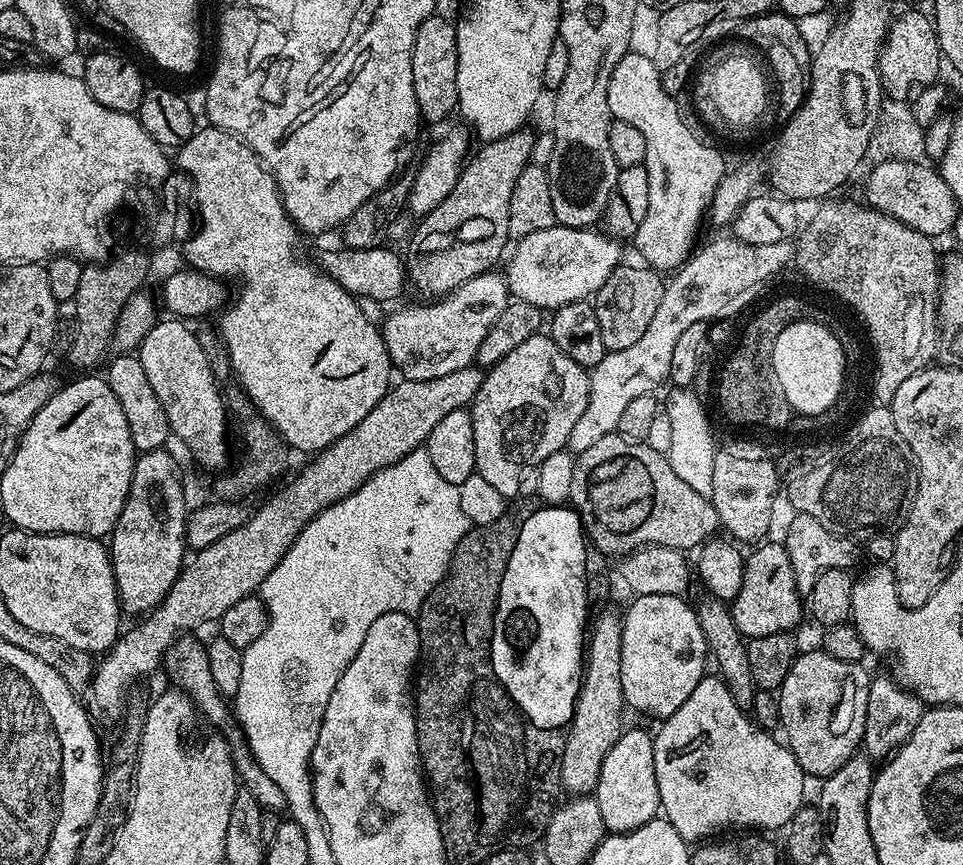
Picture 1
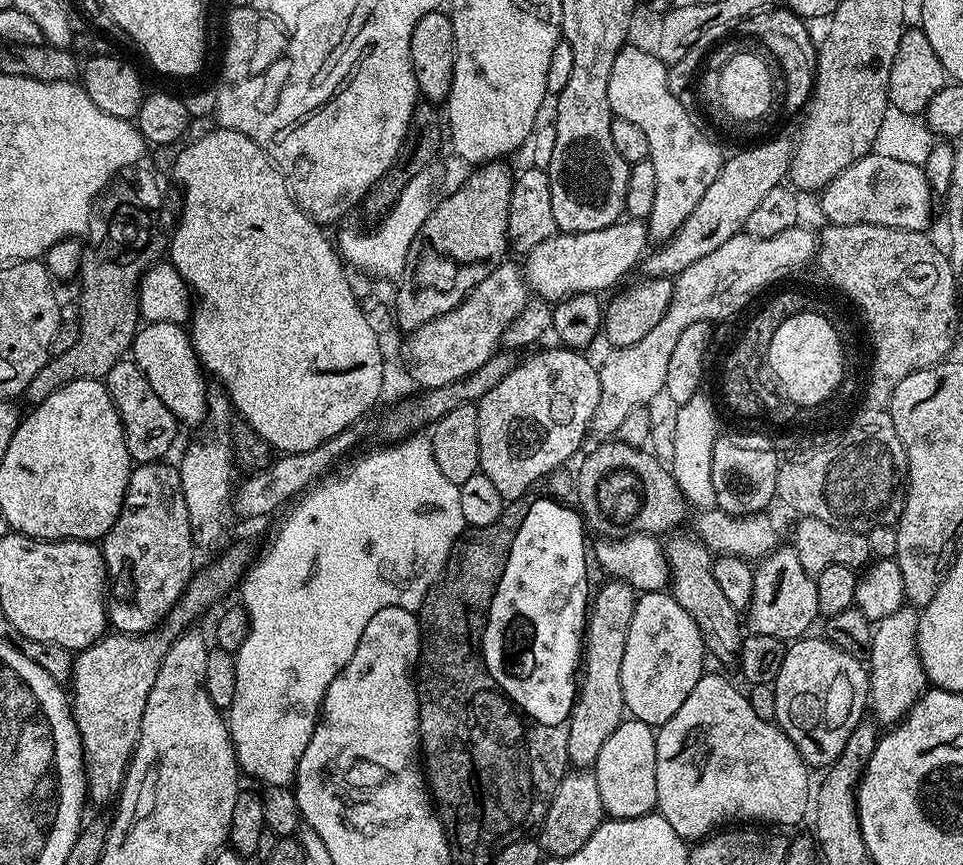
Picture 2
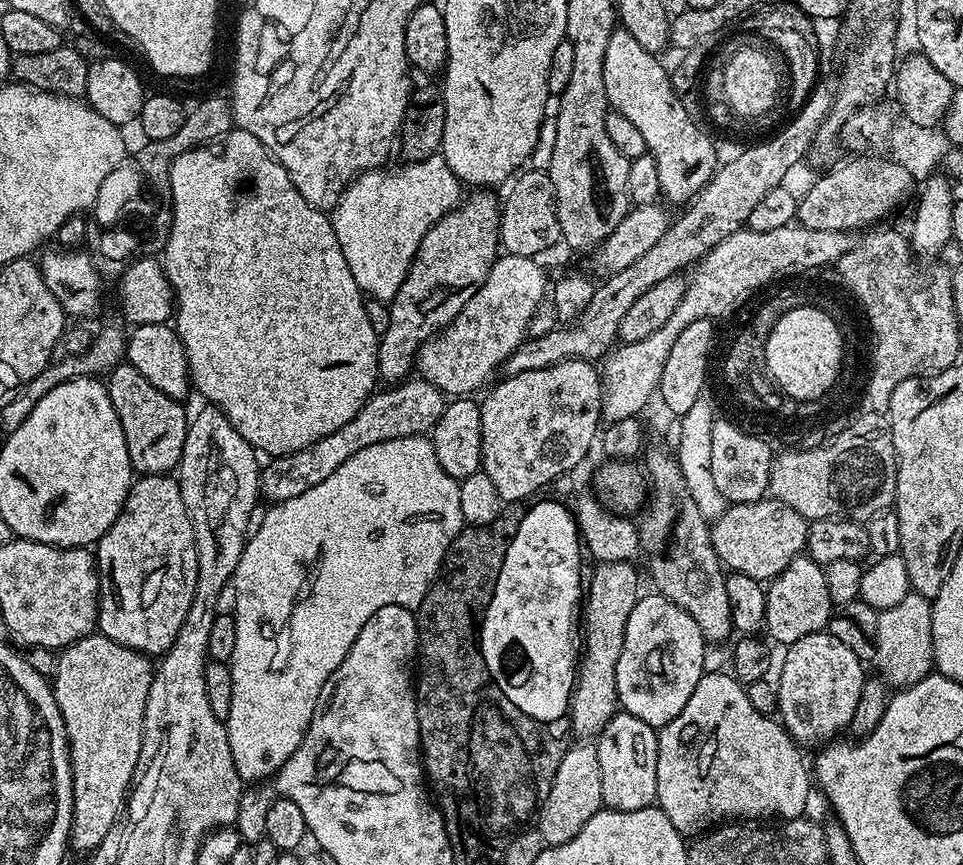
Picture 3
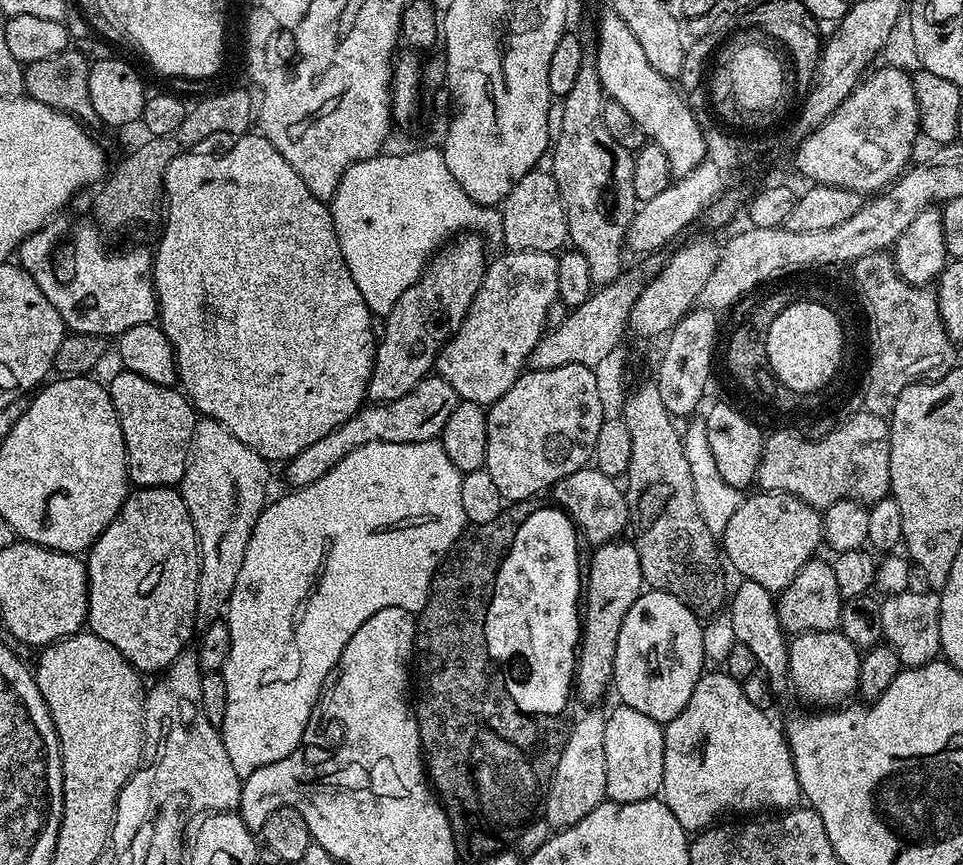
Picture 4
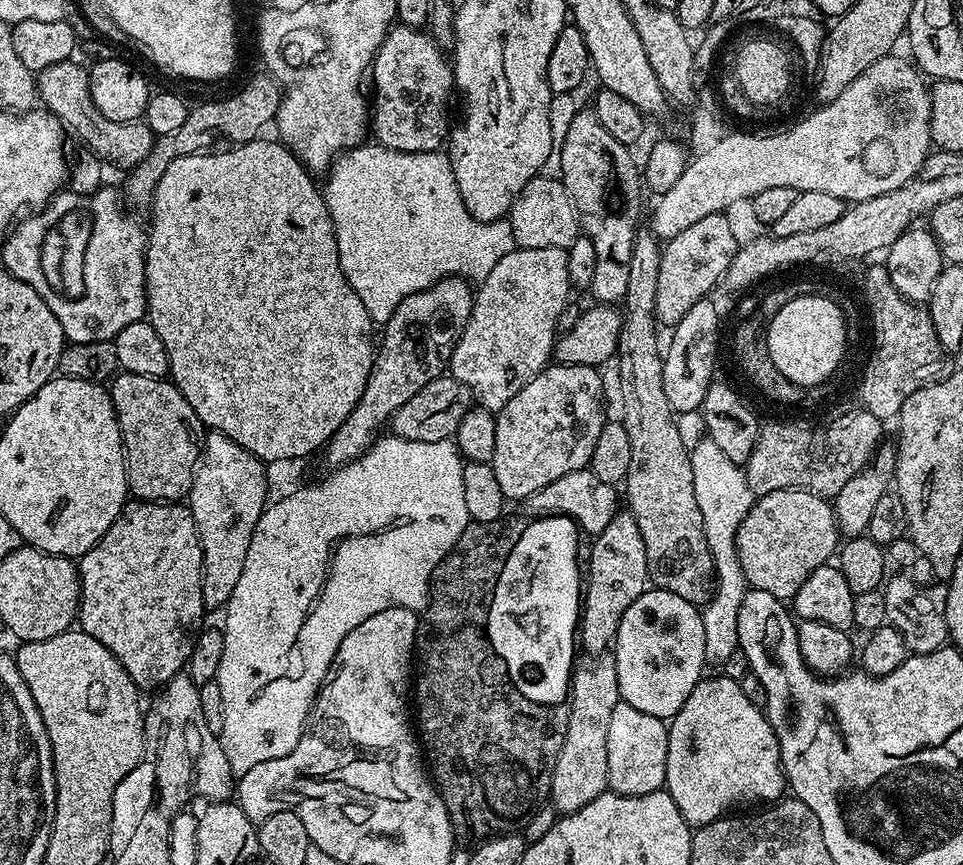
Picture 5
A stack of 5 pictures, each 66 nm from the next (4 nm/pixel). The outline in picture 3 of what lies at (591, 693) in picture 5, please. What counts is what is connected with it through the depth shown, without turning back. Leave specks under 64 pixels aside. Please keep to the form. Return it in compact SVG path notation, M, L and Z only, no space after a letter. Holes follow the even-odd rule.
M592 742L576 743L573 743L565 752L562 762L558 766L558 774L554 774L550 794L541 804L538 813L538 831L544 835L544 843L548 846L570 842L570 838L574 838L574 834L578 834L578 830L582 830L582 826L586 826L586 822L590 818L594 818L594 814L601 811L602 808L602 773L598 770L596 745Z

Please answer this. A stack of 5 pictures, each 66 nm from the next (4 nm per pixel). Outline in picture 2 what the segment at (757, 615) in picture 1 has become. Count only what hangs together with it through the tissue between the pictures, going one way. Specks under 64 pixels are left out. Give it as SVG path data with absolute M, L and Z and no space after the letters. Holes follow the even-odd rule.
M775 548L755 565L754 594L746 609L746 624L753 633L770 635L783 642L799 640L819 616L816 577L802 566L795 548Z

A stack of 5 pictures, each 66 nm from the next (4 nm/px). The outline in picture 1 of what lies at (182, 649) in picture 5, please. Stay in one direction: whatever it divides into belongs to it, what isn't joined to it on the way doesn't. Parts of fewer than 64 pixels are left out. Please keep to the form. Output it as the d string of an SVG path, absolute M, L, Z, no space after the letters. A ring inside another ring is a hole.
M162 447L137 455L126 506L122 506L122 514L118 514L118 522L110 533L110 555L120 607L127 615L129 612L136 617L151 612L162 603L186 563L184 552L190 504L184 501L184 476L180 473L180 464L168 451L167 447Z

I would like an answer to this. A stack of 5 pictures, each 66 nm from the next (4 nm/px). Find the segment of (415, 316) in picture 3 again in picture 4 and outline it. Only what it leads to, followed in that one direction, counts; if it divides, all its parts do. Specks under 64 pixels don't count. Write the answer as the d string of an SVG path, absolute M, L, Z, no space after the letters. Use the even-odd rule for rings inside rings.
M457 235L433 255L428 265L424 267L423 274L414 282L414 286L410 286L410 290L406 290L406 294L402 294L402 298L394 302L394 310L390 310L390 314L383 321L384 336L382 332L376 346L376 361L368 383L367 399L369 401L386 404L392 399L402 398L404 394L414 390L435 369L436 357L439 356L440 349L462 326L472 305L472 299L478 294L480 283L484 281L486 267L484 248L486 249L485 241L479 235Z

